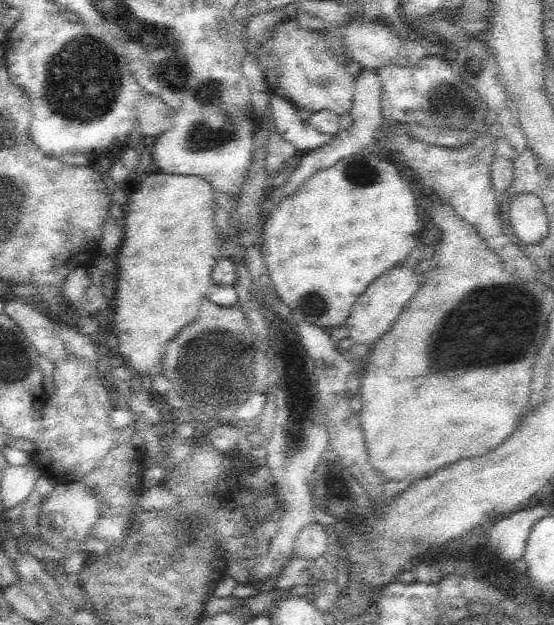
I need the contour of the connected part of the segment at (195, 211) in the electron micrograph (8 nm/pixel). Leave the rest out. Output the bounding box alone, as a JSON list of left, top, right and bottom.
[114,172,224,376]

